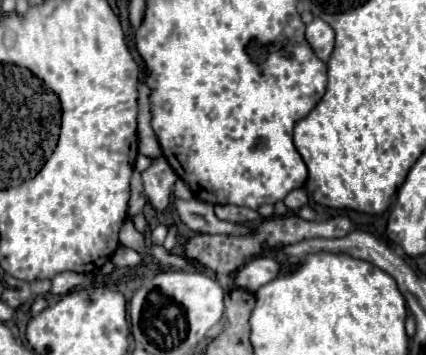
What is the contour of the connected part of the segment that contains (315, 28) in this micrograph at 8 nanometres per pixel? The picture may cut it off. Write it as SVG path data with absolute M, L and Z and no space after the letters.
M314 18L306 26L306 40L312 46L314 54L322 60L328 62L332 50L334 50L334 30L320 18Z

